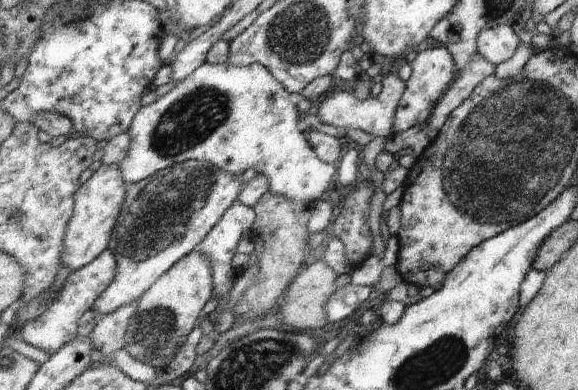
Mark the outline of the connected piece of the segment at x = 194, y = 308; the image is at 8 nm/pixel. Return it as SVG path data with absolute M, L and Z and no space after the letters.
M194 250L163 274L142 296L126 338L125 348L132 358L151 366L154 359L176 356L202 316L203 308L214 296L212 273L209 258L203 252Z

